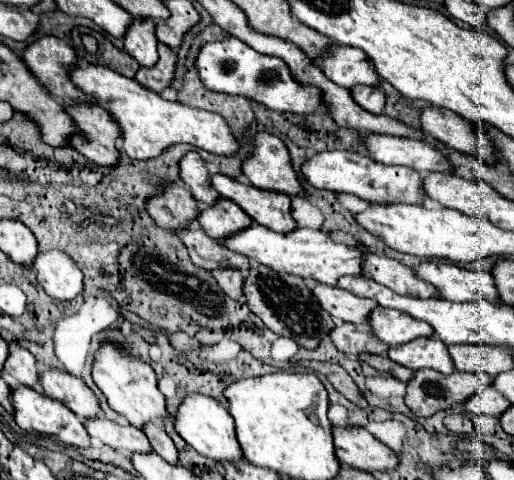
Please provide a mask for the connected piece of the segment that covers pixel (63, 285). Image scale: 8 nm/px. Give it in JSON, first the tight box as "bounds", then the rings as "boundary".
{"bounds":[32,251,82,301],"boundary":[[[40,251],[32,267],[38,273],[38,283],[44,291],[60,301],[70,301],[82,293],[82,271],[64,251]]]}

